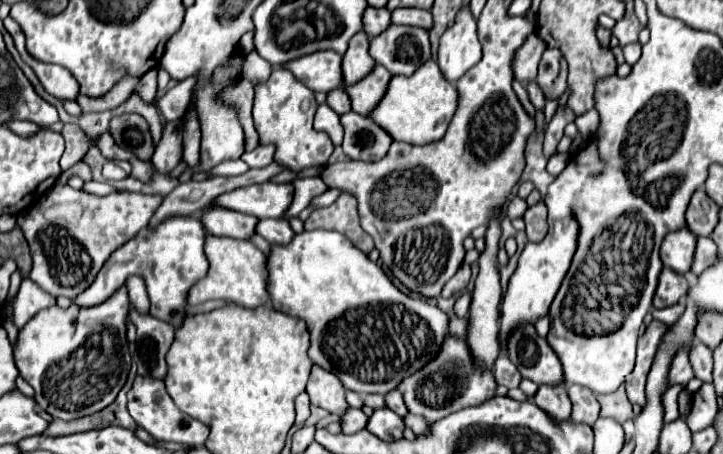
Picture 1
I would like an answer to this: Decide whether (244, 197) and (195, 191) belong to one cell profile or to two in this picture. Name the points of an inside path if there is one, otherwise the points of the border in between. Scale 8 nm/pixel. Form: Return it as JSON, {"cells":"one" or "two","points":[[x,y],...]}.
{"cells":"two","points":[[213,203],[225,192],[232,192],[239,188],[264,184],[270,181]]}

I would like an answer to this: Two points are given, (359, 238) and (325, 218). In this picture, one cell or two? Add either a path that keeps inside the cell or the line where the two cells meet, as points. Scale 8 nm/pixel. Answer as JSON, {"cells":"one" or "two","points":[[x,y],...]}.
{"cells":"one","points":[[342,225]]}

